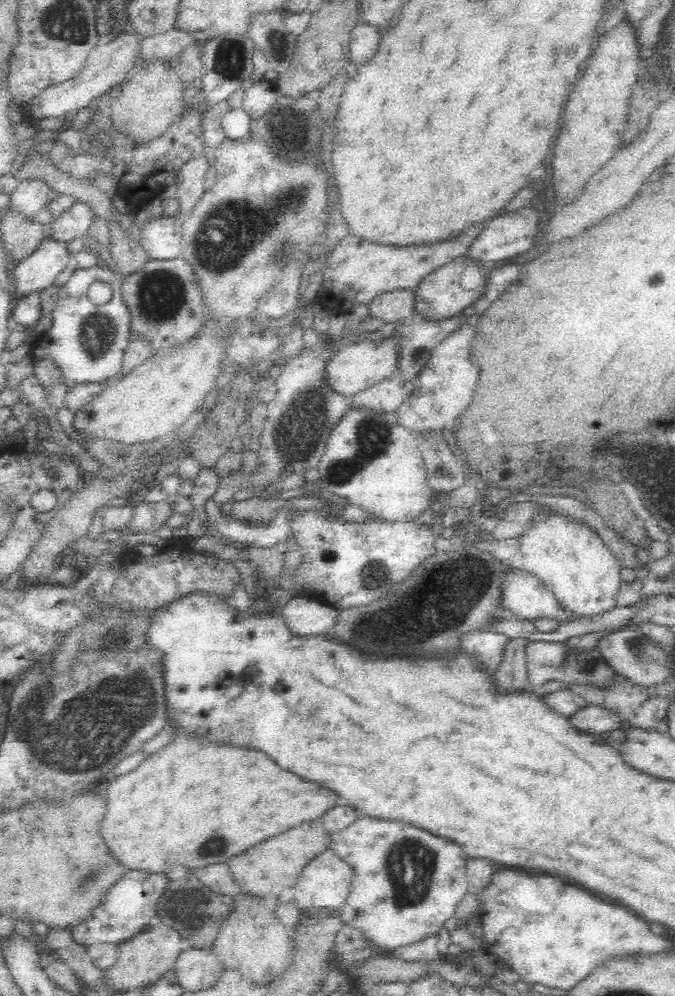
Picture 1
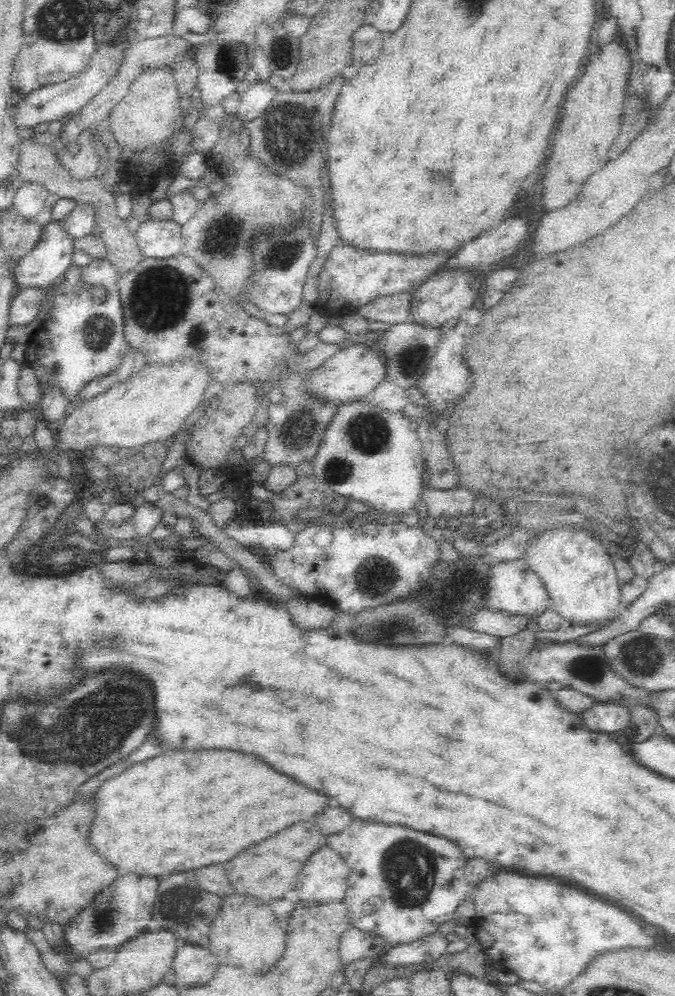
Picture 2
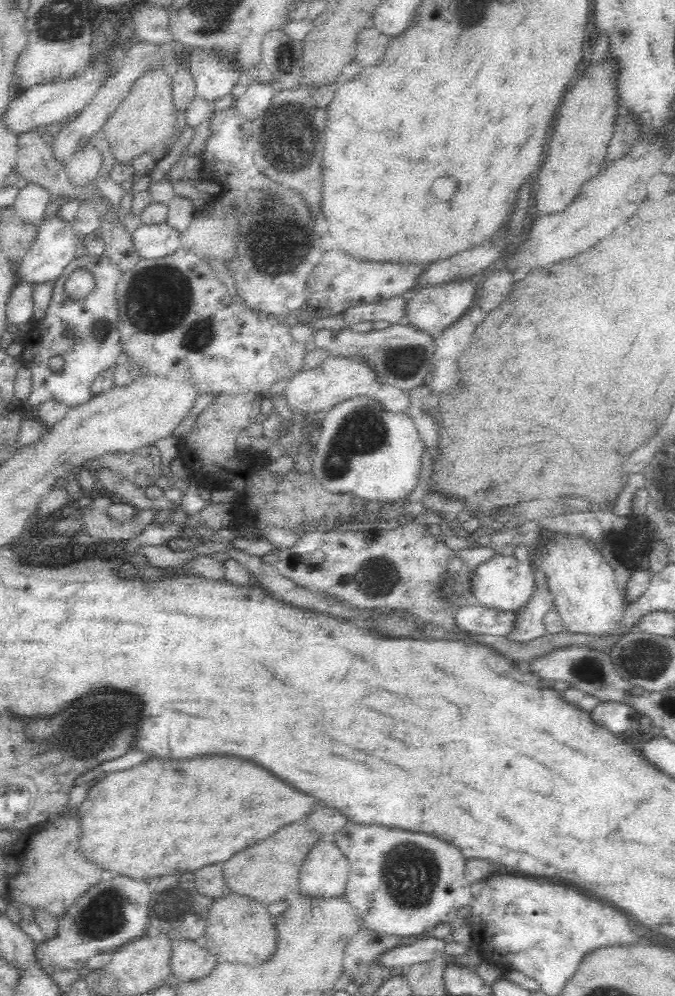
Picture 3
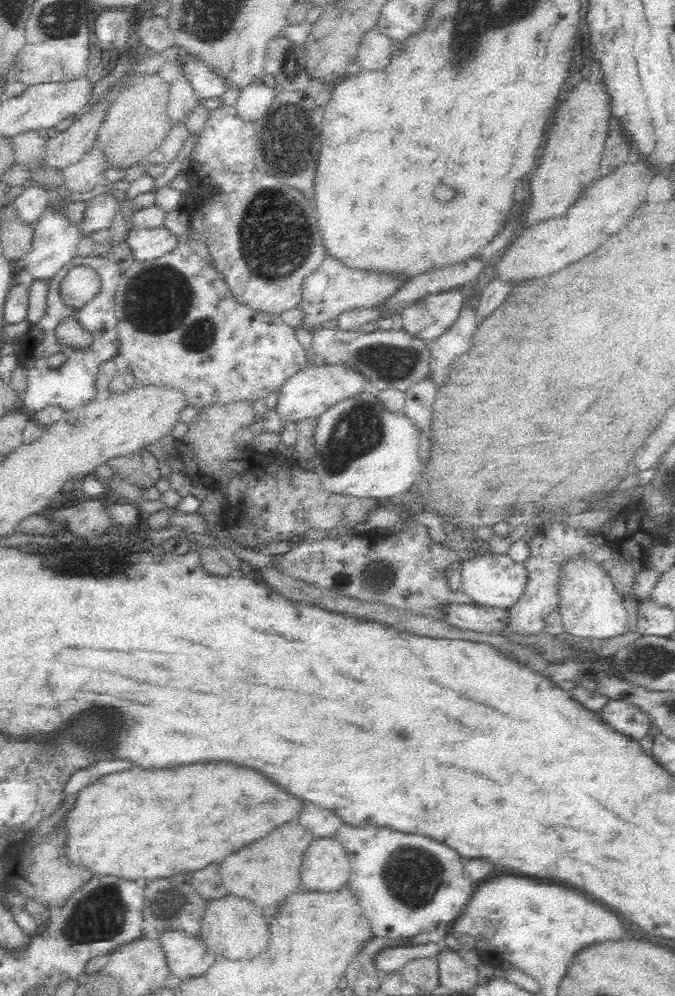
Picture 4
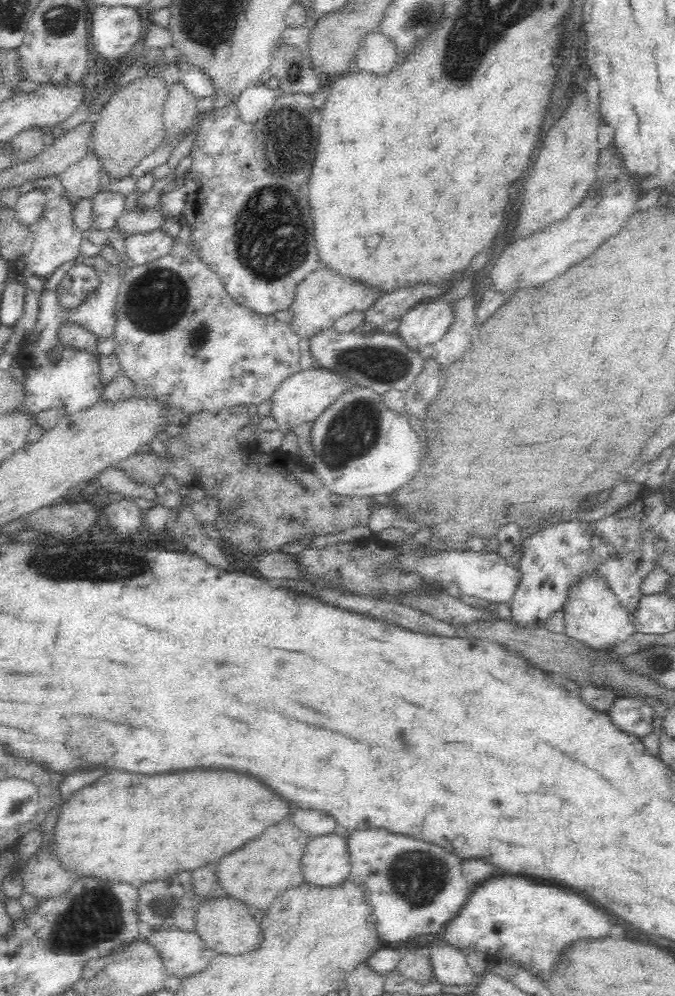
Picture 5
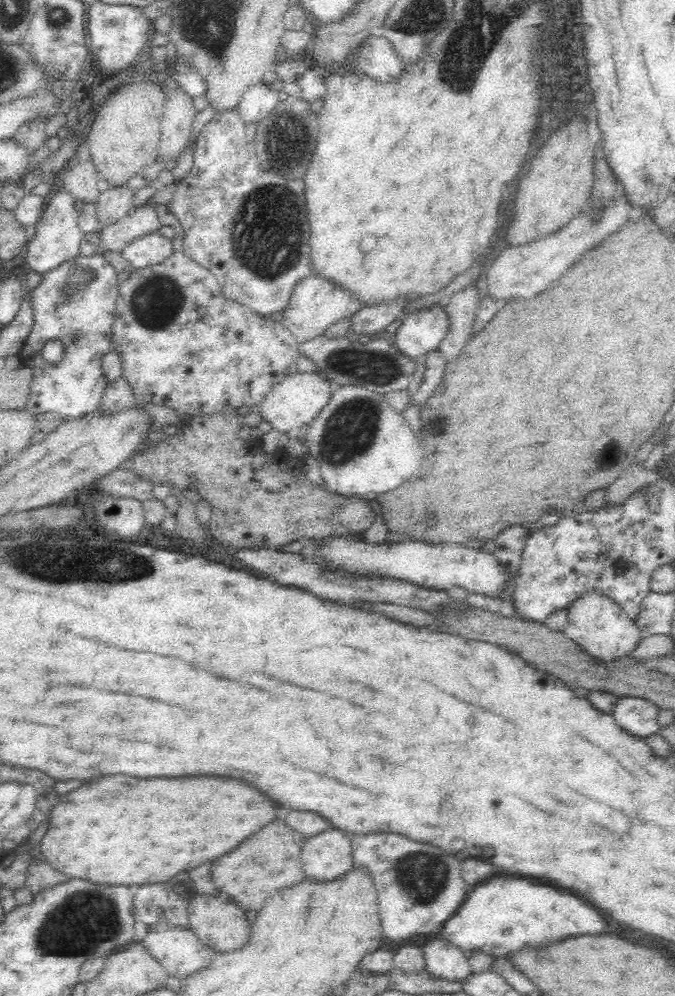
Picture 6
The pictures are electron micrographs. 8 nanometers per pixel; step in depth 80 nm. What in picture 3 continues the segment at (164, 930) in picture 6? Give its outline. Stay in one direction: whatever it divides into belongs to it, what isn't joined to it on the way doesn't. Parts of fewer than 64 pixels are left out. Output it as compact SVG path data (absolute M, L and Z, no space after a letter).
M191 940L173 942L171 962L171 970L180 980L198 980L216 968L216 956Z

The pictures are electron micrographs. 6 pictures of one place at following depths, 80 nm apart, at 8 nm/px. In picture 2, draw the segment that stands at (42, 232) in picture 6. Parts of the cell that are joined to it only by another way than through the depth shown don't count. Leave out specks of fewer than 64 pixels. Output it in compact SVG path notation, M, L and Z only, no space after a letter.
M58 221L44 227L37 245L25 254L13 272L17 291L36 288L43 290L57 283L73 262L73 239L70 239Z

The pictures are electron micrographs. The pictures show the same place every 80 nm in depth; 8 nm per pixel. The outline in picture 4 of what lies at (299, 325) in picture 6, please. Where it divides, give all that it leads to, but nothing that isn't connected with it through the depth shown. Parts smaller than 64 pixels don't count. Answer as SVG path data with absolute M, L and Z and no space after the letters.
M326 254L320 267L306 278L304 298L300 309L305 312L306 318L300 327L313 332L323 322L337 319L342 312L355 307L372 307L386 304L392 296L400 292L405 284L412 278L407 272L376 272L376 270L360 270L357 266L350 266L341 258Z

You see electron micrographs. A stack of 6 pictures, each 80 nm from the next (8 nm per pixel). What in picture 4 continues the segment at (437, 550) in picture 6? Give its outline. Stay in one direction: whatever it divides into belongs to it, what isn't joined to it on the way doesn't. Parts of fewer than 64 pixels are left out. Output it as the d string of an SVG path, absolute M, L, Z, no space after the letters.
M482 554L462 564L463 580L461 589L476 605L485 607L512 608L522 598L528 582L528 569L525 563L510 559L507 554Z

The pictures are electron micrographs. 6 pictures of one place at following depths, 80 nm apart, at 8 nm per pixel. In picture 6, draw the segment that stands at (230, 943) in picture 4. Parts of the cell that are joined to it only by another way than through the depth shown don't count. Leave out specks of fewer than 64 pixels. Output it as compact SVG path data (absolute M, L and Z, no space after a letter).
M197 895L189 904L189 928L197 934L197 937L206 947L212 946L218 952L234 952L242 950L250 936L252 936L252 922L246 918L246 912L240 910L240 906L229 902L226 896Z

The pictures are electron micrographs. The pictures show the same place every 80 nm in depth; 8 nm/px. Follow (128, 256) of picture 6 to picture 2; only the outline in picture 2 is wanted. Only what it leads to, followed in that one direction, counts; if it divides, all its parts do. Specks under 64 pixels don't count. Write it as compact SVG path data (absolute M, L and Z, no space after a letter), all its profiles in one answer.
M168 215L164 219L153 217L150 220L142 221L135 234L135 239L145 258L161 259L173 257L181 253L183 242L181 241L180 236L181 224Z

